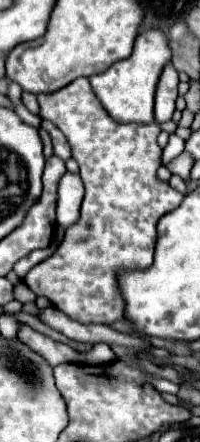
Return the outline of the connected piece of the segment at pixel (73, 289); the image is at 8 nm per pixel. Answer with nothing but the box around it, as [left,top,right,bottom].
[24,77,184,325]

